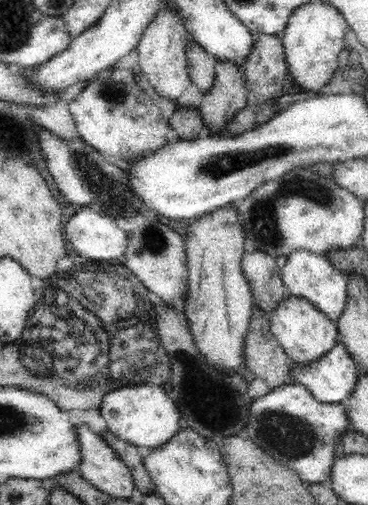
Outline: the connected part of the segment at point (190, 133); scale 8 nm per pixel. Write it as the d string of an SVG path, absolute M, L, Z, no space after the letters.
M195 106L179 107L168 121L172 133L179 140L197 140L208 136L202 116Z

